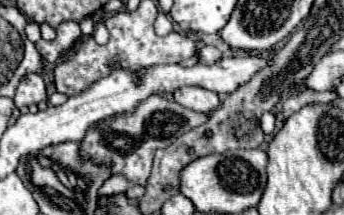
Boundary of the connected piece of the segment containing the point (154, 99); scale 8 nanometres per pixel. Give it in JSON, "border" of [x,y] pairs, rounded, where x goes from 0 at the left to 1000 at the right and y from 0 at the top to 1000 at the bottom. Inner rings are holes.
{"border":[[[439,447],[422,474],[410,474],[387,530],[323,540],[311,558],[276,577],[253,614],[247,651],[235,660],[235,716],[241,716],[241,735],[270,744],[270,753],[317,753],[328,809],[358,809],[358,819],[369,819],[375,847],[416,865],[439,800],[445,716],[462,688],[485,688],[520,633],[532,633],[555,595],[590,577],[596,558],[602,558],[596,530],[532,502],[526,484],[485,465],[474,447]]]}

